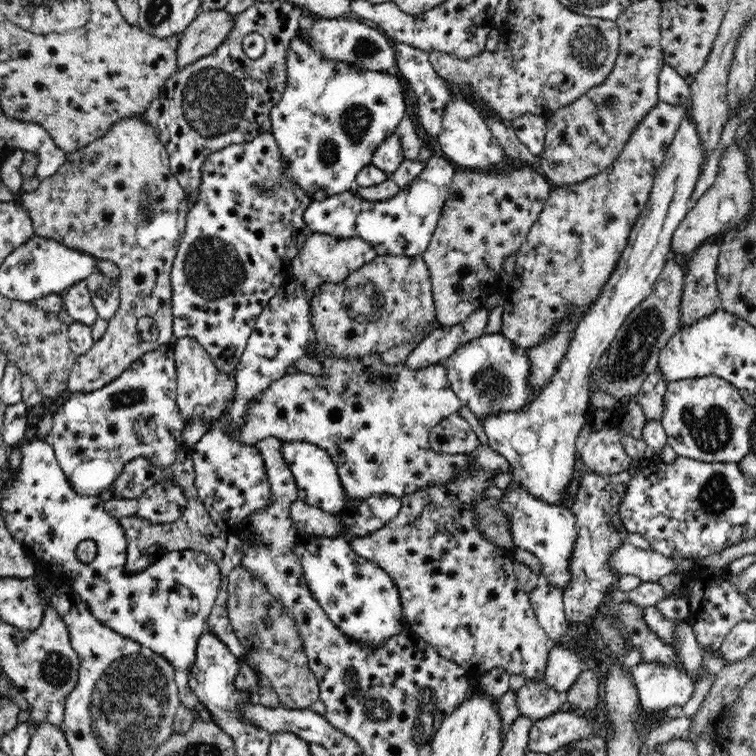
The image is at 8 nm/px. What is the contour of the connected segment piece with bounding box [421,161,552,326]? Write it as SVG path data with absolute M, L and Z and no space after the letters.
M513 163L492 172L474 172L457 168L448 198L427 249L421 254L432 275L436 318L440 325L456 325L473 312L485 308L486 296L499 290L499 272L506 258L527 239L529 228L538 220L552 190L539 170Z

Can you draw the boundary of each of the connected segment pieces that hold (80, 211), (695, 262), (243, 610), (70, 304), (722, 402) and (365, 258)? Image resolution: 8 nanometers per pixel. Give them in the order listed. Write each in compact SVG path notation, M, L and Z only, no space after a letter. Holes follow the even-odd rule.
M136 116L130 117L128 119L122 120L120 123L116 123L110 132L106 136L102 136L101 139L94 140L92 144L88 144L76 152L70 152L66 156L66 162L58 168L58 172L55 172L52 176L43 178L40 182L40 186L34 191L29 193L24 193L17 196L19 203L26 209L28 216L33 222L33 231L36 235L45 238L46 240L58 241L60 244L66 245L68 248L73 250L78 250L84 252L96 259L109 260L113 262L118 267L119 277L117 282L119 283L119 307L118 312L112 319L108 320L108 329L105 334L94 342L92 348L82 354L82 356L77 356L77 360L74 362L74 366L69 374L69 380L67 388L71 392L94 392L98 388L103 388L106 384L110 384L112 380L116 380L120 376L121 372L126 371L130 366L139 360L146 352L155 350L161 344L170 342L173 335L173 312L172 312L172 289L171 289L171 268L177 253L178 243L181 239L182 234L184 234L185 226L187 223L188 214L188 200L187 194L178 182L178 179L173 175L169 165L168 154L166 154L166 149L163 144L157 139L158 132L155 132L151 126L144 125L140 119ZM141 316L151 316L154 319L154 325L158 326L160 331L160 336L156 342L143 342L142 338L139 337L139 332L137 328L138 319Z
M703 243L692 254L688 272L684 276L684 292L680 306L680 322L686 326L696 324L713 310L712 300L718 291L715 283L715 270L719 246Z
M242 565L233 568L228 575L226 589L230 596L227 605L230 624L244 645L244 654L248 654L286 708L309 709L320 700L320 685L303 650L296 617L290 615L290 609L275 598L266 583Z
M85 280L72 285L64 294L64 308L72 316L74 322L93 325L98 320L95 306L92 302L92 295Z
M704 376L687 380L669 382L664 396L661 423L665 428L667 443L678 456L686 456L704 463L740 462L749 454L749 426L755 423L753 412L742 399L738 388L721 380L718 376Z
M312 232L293 258L290 273L294 279L298 279L298 281L302 281L306 285L309 304L313 292L317 290L317 286L321 282L340 282L365 262L370 262L376 255L374 245L360 237L343 239L342 237L322 232Z

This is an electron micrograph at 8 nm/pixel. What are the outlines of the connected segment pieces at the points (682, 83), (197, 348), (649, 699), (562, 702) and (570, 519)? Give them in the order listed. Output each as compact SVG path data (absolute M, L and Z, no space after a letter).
M666 63L659 69L659 100L674 106L688 102L691 99L690 85L678 74L678 71Z
M185 337L176 340L174 344L174 359L177 371L177 404L184 423L194 415L200 413L204 419L212 424L222 413L225 413L230 400L234 398L233 375L220 374L212 358L206 353L205 348L196 340Z
M641 661L632 668L639 696L639 708L646 718L654 718L671 706L690 700L695 682L676 665Z
M527 679L517 691L520 713L530 718L543 719L569 709L565 695L546 679Z
M510 482L501 489L501 496L494 497L494 500L496 500L496 508L506 518L506 526L515 548L533 554L540 563L538 571L544 575L543 580L564 590L570 578L568 563L577 533L574 515L566 505L558 505L534 495L520 482L515 485Z

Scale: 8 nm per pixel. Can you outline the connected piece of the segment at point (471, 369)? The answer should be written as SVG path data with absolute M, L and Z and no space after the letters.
M486 333L463 344L445 361L444 366L452 391L462 406L467 406L478 419L500 411L521 409L534 399L527 380L530 360L526 357L526 350L500 333Z

